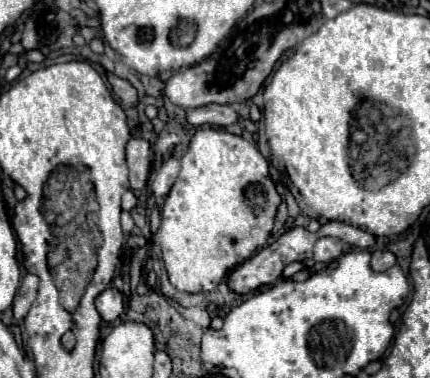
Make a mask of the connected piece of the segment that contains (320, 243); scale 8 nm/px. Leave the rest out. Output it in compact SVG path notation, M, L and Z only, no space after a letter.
M321 238L315 244L313 260L315 262L331 262L343 252L343 242L339 238Z

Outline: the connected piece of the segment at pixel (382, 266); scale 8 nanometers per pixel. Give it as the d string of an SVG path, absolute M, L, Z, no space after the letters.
M375 250L373 252L373 260L371 260L371 268L375 272L383 272L389 270L395 264L395 254L389 250Z

